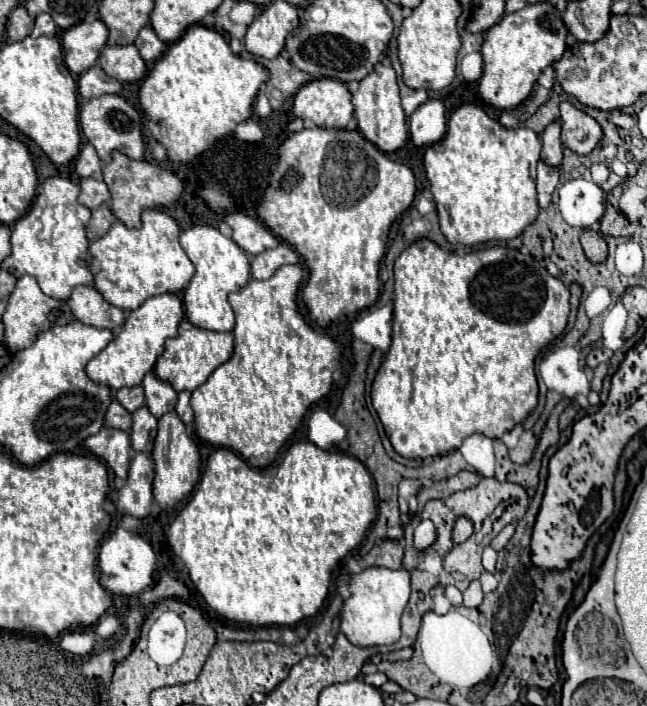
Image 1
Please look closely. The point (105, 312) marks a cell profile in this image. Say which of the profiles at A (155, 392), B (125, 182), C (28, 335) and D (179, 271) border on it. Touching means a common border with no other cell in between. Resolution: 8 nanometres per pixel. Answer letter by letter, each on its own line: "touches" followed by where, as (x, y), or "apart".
A: apart
B: apart
C: touches (70, 309)
D: touches (108, 301)

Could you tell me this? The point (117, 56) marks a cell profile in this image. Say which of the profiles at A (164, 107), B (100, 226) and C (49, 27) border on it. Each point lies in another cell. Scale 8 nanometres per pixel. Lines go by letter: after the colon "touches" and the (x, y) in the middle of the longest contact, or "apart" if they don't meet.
A: touches (146, 73)
B: apart
C: apart

